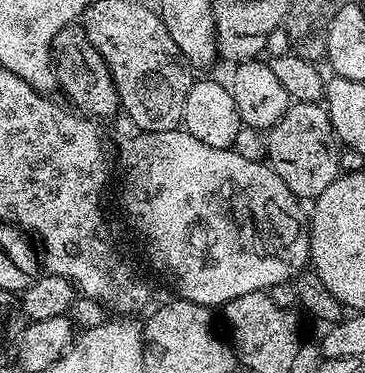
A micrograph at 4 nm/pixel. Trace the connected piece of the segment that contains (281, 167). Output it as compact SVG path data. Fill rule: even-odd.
M317 101L288 104L285 115L266 134L266 160L296 199L314 199L341 175L339 151L341 142L333 131L326 108Z

